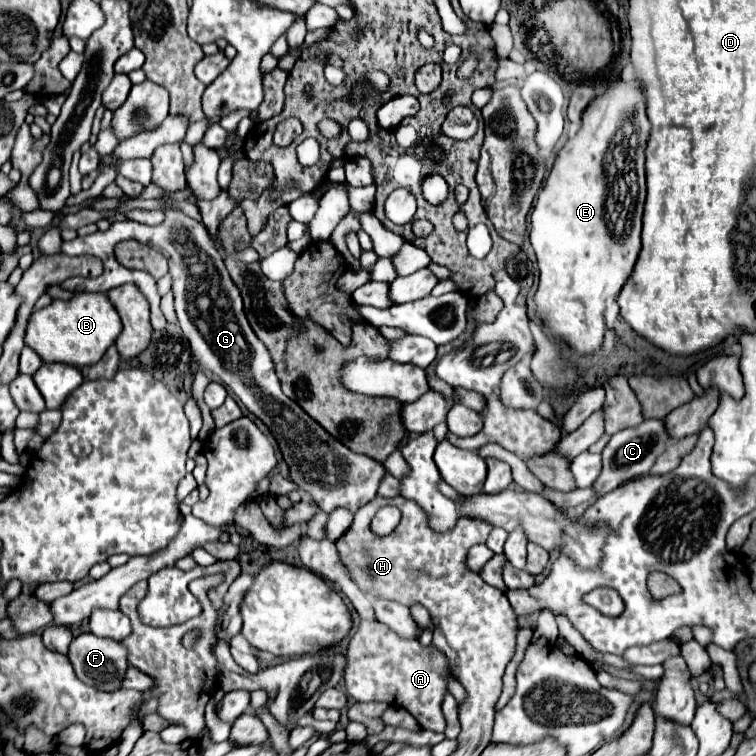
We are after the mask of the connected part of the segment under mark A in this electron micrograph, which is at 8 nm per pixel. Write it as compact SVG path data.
M392 636L396 642L394 654L388 656L348 656L348 666L344 672L346 692L356 702L380 700L394 706L404 706L424 730L444 732L446 720L442 716L442 700L446 694L447 678L451 676L449 663L444 654L434 646L422 646L418 640L404 640Z

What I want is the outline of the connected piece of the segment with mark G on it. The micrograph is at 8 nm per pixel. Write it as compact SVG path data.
M162 196L162 202L166 218L158 226L116 220L110 224L106 232L78 236L76 240L66 242L64 250L68 256L98 256L104 264L104 272L96 278L74 276L64 280L60 286L72 292L108 292L110 288L132 282L150 302L152 328L164 330L166 318L160 310L156 280L148 272L124 268L114 256L114 246L130 238L156 248L158 254L168 258L170 276L174 284L172 292L176 298L176 314L180 320L180 328L188 338L192 352L196 354L198 364L202 368L212 370L240 398L240 402L268 426L268 430L280 446L282 458L290 468L290 480L298 486L298 490L308 492L324 512L332 512L338 506L346 506L350 512L356 512L360 506L364 506L376 496L376 490L382 478L386 476L384 464L368 458L366 454L356 454L350 448L346 448L320 424L316 424L316 420L312 420L294 400L284 396L272 366L272 358L246 320L240 290L230 280L224 260L216 250L216 244L208 228L202 222L186 216L182 210L174 208L174 200L170 196Z

